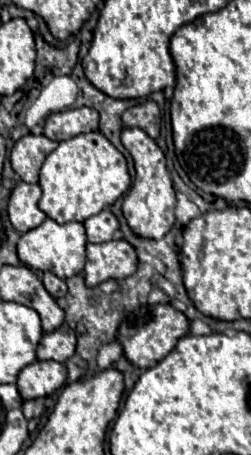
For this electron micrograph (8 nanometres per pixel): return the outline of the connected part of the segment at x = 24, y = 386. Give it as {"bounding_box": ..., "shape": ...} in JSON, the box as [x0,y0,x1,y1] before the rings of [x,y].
{"bounding_box":[18,360,66,400],"shape":[[[36,360],[34,364],[26,366],[18,374],[18,390],[24,400],[34,400],[34,398],[44,398],[60,390],[66,382],[66,366],[54,360],[40,362]]]}

